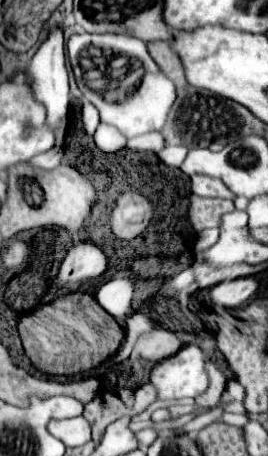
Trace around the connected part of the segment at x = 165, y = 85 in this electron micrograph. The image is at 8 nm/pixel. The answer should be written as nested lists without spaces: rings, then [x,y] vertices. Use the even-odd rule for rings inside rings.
[[[83,33],[67,41],[67,53],[79,91],[97,107],[103,123],[117,127],[127,139],[149,131],[161,131],[169,107],[175,101],[175,85],[155,65],[141,39]],[[105,75],[117,75],[113,77],[117,87],[105,87]]]

